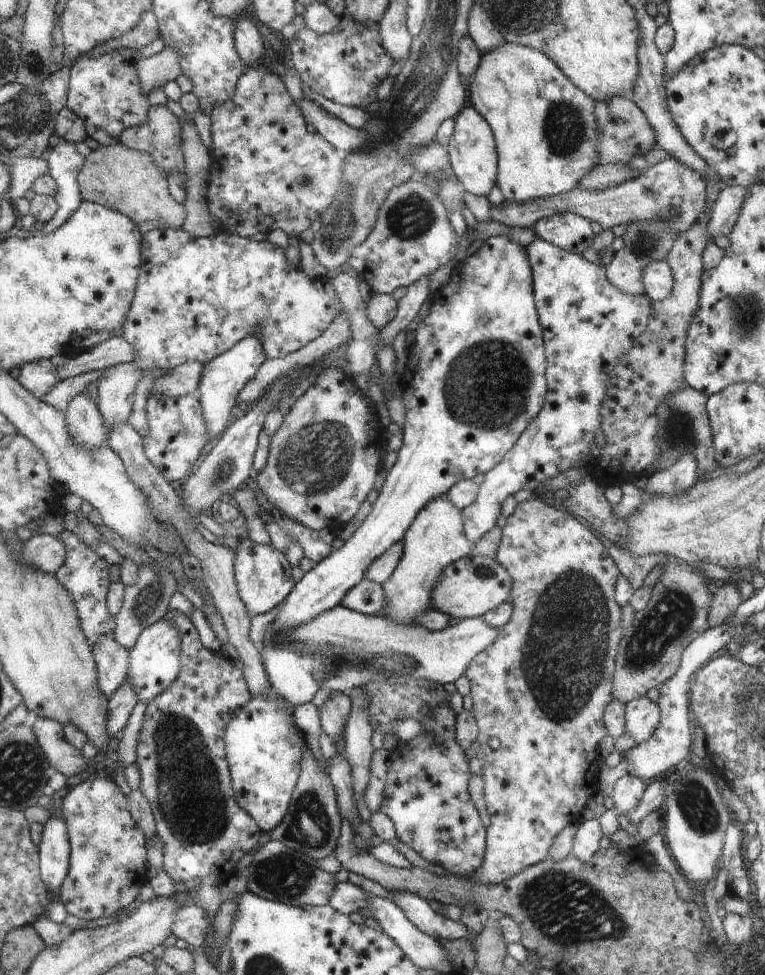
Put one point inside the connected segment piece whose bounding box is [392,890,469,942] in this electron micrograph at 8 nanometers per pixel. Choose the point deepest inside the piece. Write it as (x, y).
(418, 910)

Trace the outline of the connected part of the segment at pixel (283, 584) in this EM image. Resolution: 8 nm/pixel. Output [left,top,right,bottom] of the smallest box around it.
[235,538,296,617]

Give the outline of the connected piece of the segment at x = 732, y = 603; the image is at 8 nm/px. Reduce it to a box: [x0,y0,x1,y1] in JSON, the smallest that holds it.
[708,582,743,627]

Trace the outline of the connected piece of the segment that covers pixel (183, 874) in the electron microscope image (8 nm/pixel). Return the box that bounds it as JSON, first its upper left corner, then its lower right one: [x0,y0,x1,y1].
[136,610,262,921]

